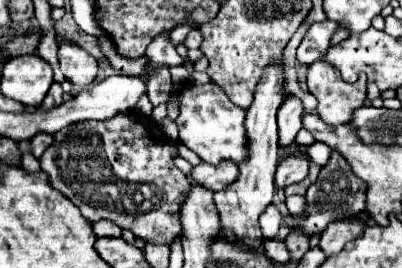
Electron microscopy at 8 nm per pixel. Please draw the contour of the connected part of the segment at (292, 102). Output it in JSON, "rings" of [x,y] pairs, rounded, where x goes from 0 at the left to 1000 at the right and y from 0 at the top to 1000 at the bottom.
{"rings":[[[714,362],[689,422],[694,451],[694,549],[709,556],[734,534],[734,511],[749,481],[749,429],[754,429],[754,392],[739,362]]]}

